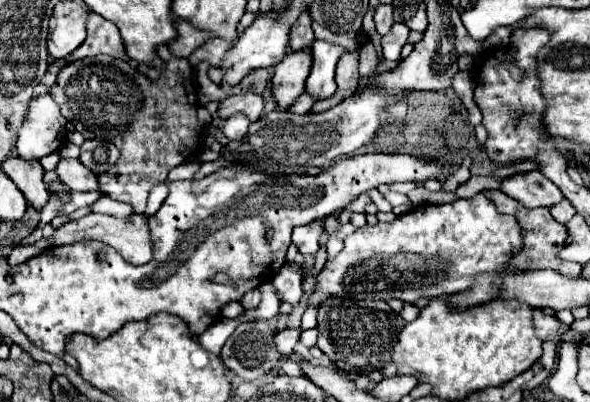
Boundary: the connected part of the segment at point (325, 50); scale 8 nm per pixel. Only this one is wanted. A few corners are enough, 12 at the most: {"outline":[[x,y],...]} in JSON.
{"outline":[[316,39],[306,93],[326,99],[336,93],[334,69],[346,49]]}

